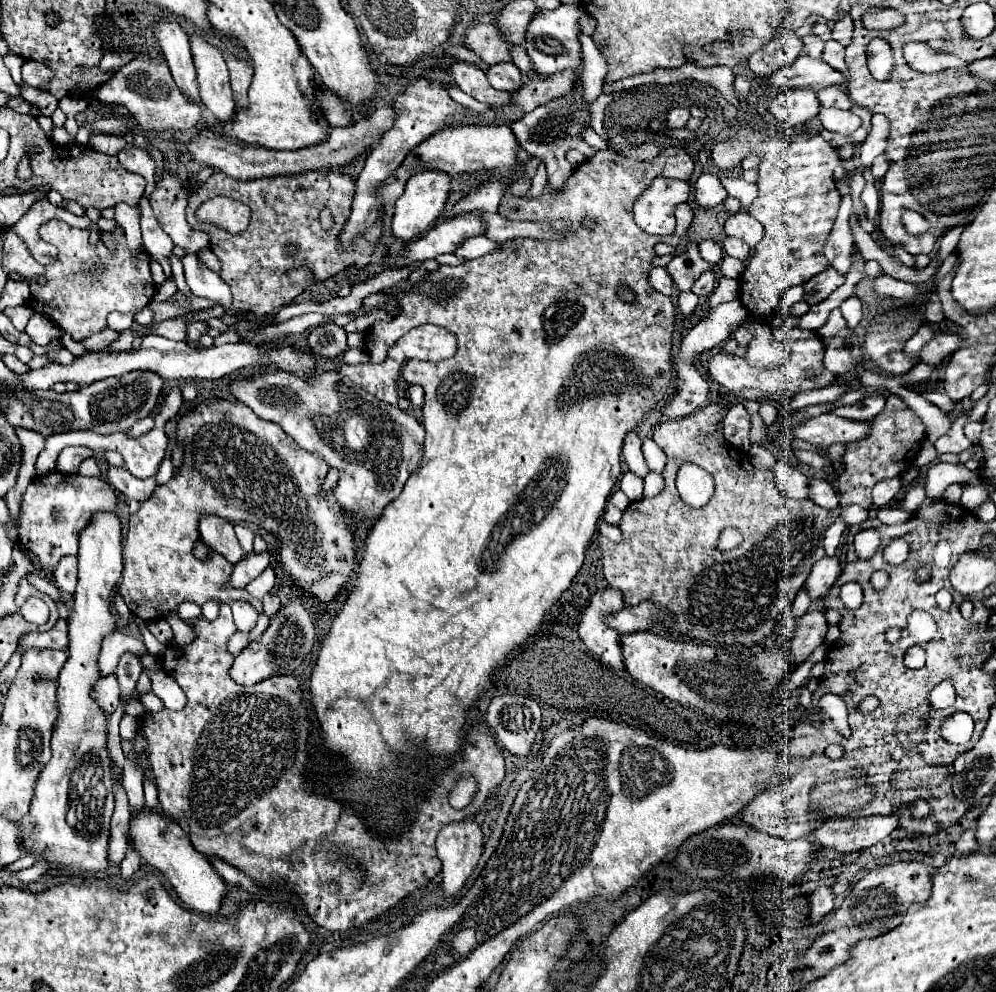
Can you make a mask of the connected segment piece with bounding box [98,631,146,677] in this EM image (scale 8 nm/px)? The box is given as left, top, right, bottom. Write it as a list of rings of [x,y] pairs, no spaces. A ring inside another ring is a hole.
[[[108,633],[108,637],[102,641],[102,651],[100,651],[100,675],[102,677],[108,677],[108,675],[114,675],[116,671],[116,665],[118,665],[118,659],[122,653],[134,653],[134,655],[140,655],[146,651],[144,643],[136,637],[130,639],[130,635],[124,635],[124,633]]]

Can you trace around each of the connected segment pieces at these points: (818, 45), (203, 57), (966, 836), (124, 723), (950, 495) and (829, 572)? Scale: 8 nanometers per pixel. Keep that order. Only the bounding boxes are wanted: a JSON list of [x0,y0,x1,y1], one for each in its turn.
[[804,33,824,59],[188,37,236,121],[956,829,980,855],[120,715,138,741],[942,483,962,505],[806,557,840,601]]

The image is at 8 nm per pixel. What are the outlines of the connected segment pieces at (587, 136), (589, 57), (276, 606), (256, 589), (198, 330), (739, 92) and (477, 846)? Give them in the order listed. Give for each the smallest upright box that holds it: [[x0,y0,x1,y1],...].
[[582,125,608,149],[580,31,606,105],[264,595,282,617],[246,567,276,599],[188,321,208,343],[734,77,752,103],[438,823,482,897]]

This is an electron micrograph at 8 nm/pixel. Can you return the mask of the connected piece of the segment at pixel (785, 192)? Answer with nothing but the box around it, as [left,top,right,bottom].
[712,127,842,319]

